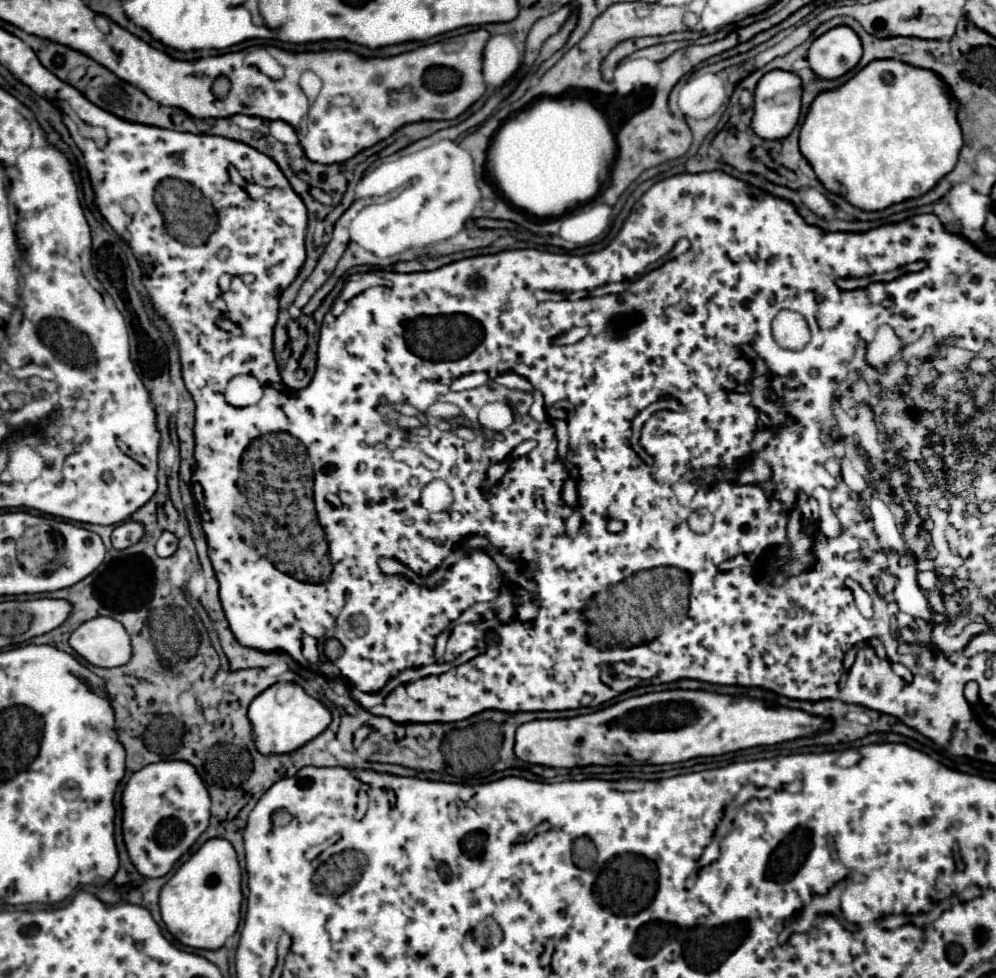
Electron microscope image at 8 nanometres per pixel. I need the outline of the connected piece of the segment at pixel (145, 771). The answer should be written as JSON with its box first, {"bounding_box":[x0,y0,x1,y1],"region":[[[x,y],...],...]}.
{"bounding_box":[123,762,209,878],"region":[[[157,762],[135,772],[123,790],[123,838],[135,868],[147,878],[165,876],[207,830],[209,792],[189,762]]]}

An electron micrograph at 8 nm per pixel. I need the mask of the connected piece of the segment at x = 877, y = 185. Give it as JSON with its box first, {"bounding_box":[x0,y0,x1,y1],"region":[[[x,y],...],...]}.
{"bounding_box":[799,60,963,210],"region":[[[875,60],[843,86],[821,92],[813,100],[801,126],[799,148],[829,192],[843,194],[847,202],[861,210],[883,210],[907,198],[923,196],[955,168],[963,146],[957,108],[959,102],[953,98],[949,86],[933,70],[899,60]]]}

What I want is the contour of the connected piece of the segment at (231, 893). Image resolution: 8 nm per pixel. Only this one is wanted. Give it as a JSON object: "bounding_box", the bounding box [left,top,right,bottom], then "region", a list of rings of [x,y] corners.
{"bounding_box":[159,838,241,950],"region":[[[225,838],[207,840],[163,886],[159,896],[167,930],[185,946],[219,950],[237,932],[241,918],[241,868],[237,854]]]}

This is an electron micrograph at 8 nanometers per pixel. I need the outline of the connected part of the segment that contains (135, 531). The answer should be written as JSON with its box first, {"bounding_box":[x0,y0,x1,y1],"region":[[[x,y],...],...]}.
{"bounding_box":[111,520,143,550],"region":[[[127,520],[127,522],[119,524],[111,534],[113,546],[117,550],[125,550],[125,548],[137,544],[141,538],[143,538],[143,524],[141,522],[133,522],[133,520]]]}

